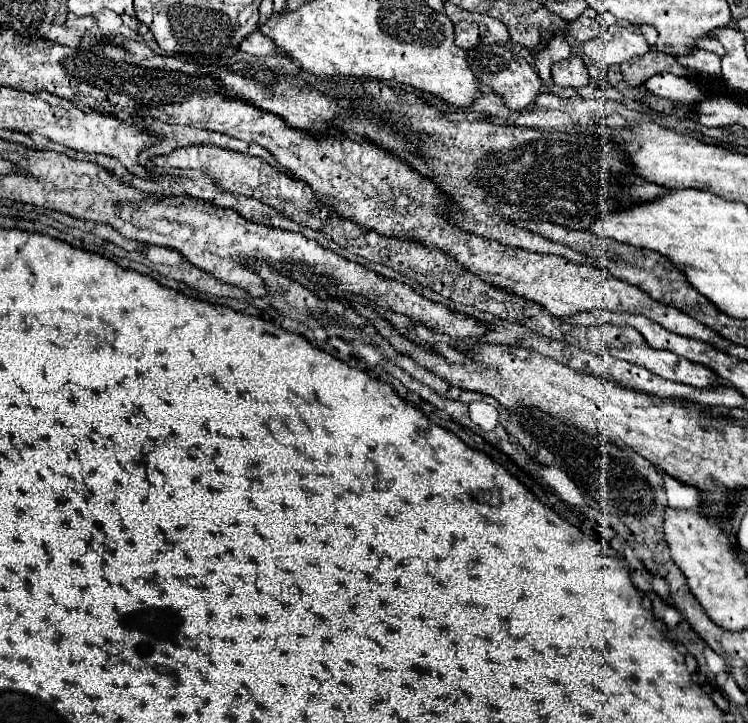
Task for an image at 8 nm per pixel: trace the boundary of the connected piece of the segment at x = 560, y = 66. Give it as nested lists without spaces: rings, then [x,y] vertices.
[[[571,56],[567,60],[561,60],[561,62],[553,64],[551,76],[553,76],[553,82],[557,86],[581,88],[581,86],[587,86],[587,82],[589,82],[585,62],[579,56]]]

